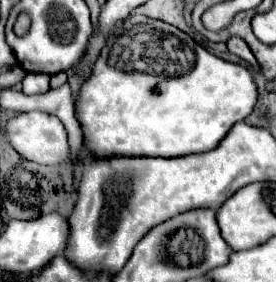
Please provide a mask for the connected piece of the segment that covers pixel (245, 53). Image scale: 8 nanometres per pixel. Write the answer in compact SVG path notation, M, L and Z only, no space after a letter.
M229 37L229 39L227 39L227 49L229 49L233 55L241 57L243 61L247 61L255 71L259 71L259 63L257 63L257 59L253 57L249 45L247 45L241 37Z

